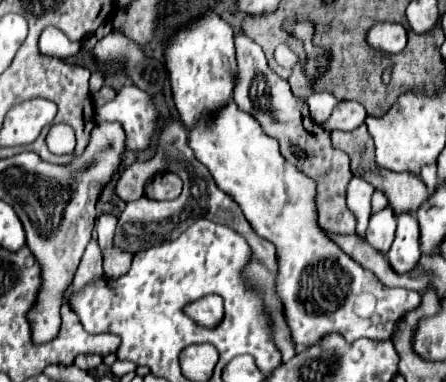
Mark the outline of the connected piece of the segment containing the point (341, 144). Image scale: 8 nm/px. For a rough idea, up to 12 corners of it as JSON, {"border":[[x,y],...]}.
{"border":[[365,124],[351,132],[335,130],[335,148],[349,154],[351,170],[377,166],[373,138]]}

